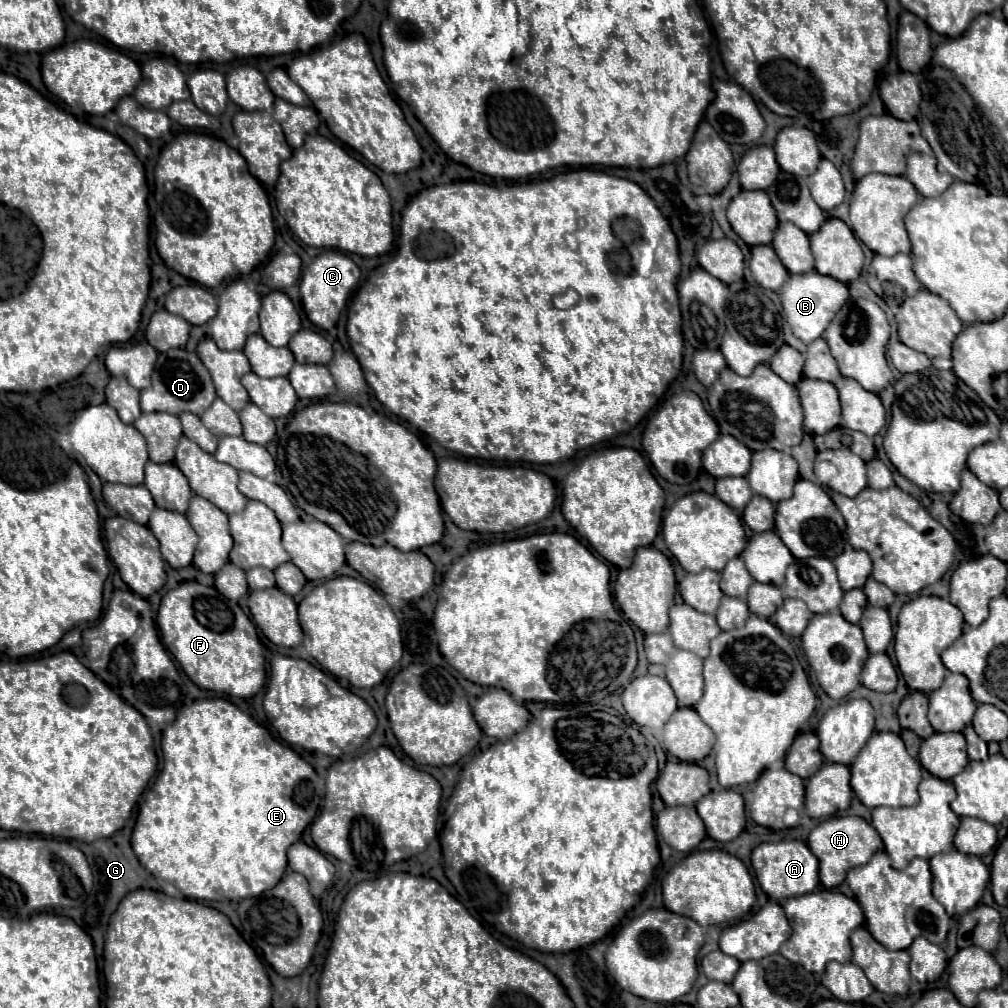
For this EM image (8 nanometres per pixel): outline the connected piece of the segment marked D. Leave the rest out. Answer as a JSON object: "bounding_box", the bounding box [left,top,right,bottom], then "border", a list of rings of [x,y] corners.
{"bounding_box":[139,348,217,416],"border":[[[181,348],[159,354],[155,370],[151,374],[151,388],[141,390],[139,396],[141,396],[139,400],[141,412],[167,412],[173,416],[179,416],[183,412],[201,416],[211,406],[211,402],[217,398],[211,378],[203,362],[199,360],[199,356],[195,352],[187,352]]]}

